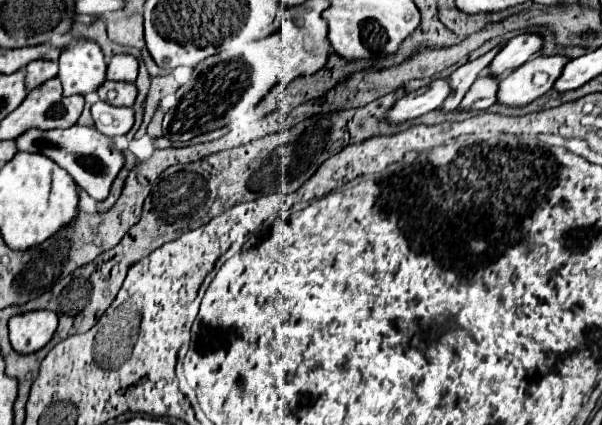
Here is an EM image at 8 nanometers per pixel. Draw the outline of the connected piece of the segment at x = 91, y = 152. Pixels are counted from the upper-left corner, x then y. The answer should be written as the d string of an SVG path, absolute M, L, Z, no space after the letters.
M70 126L68 130L30 130L28 134L22 134L16 138L18 150L42 154L50 160L54 160L58 166L64 166L64 170L74 178L74 182L86 190L94 200L106 200L112 182L116 180L118 172L124 166L124 154L116 148L112 148L112 138L100 134L94 126Z

